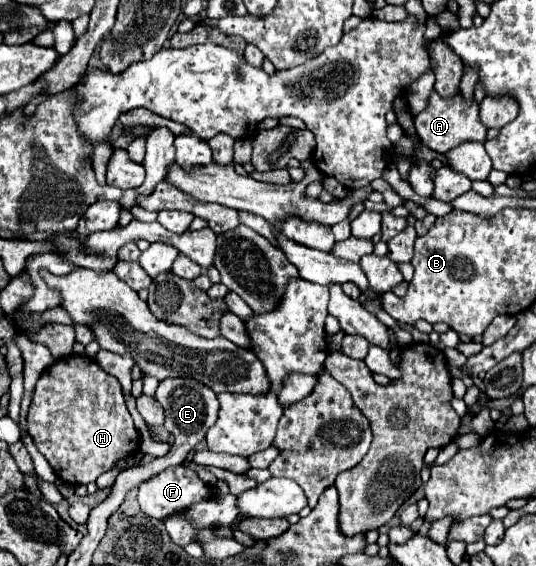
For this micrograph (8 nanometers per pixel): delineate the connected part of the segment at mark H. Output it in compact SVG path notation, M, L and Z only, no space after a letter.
M80 355L62 357L42 373L28 411L28 433L36 449L48 459L56 477L66 485L88 485L104 471L110 471L120 459L140 449L140 435L126 409L118 379L108 375L94 359Z

